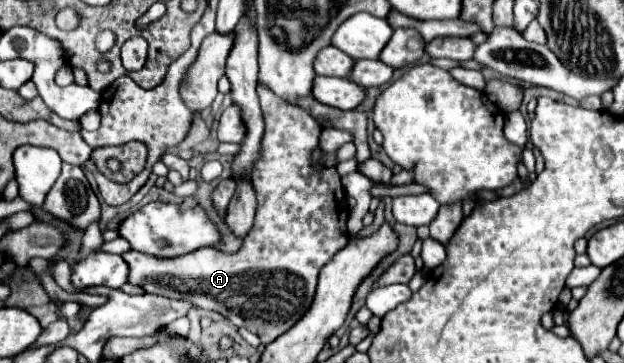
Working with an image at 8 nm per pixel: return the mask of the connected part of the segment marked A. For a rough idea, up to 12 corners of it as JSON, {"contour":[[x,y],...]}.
{"contour":[[258,84],[266,130],[240,252],[126,252],[130,284],[270,344],[348,244],[320,126]]}

